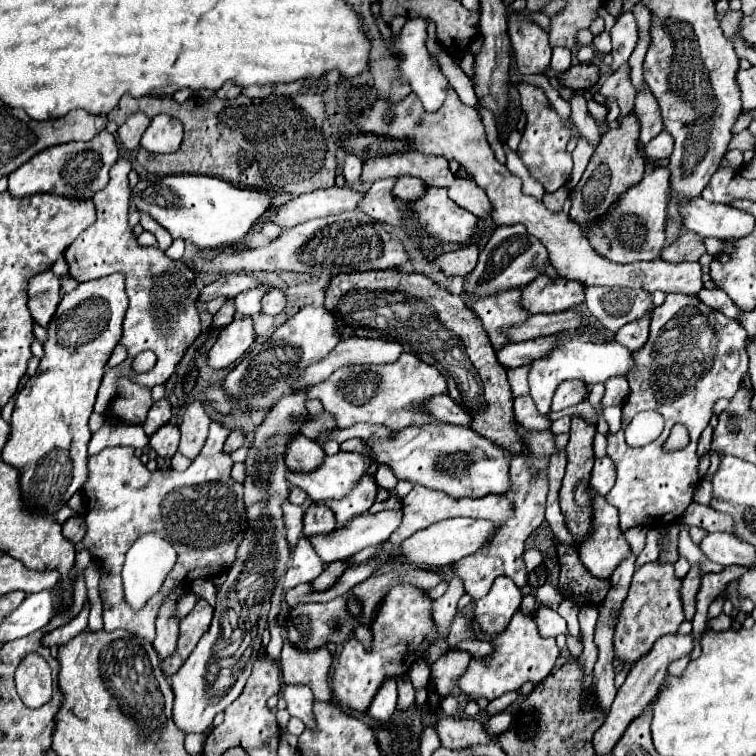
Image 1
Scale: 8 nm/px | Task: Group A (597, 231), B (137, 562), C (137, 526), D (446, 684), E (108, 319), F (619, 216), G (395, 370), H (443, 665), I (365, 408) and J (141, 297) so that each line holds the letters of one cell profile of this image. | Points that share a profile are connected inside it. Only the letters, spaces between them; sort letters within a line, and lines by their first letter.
A F
B
C
D H
E
G I
J

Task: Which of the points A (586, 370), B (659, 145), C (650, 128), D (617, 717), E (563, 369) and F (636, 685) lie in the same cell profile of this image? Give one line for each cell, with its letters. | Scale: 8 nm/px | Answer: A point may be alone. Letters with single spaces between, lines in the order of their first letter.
A E
B
C
D F

